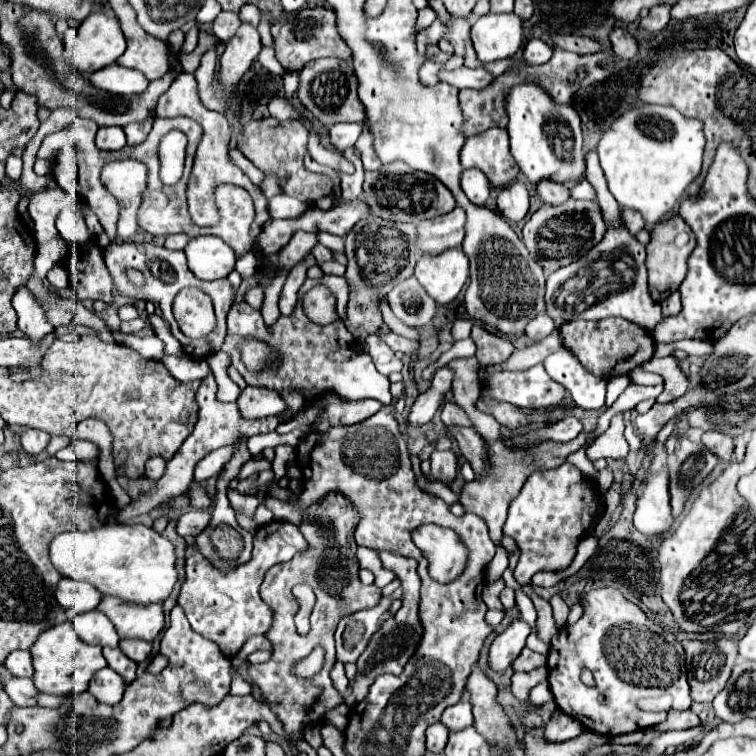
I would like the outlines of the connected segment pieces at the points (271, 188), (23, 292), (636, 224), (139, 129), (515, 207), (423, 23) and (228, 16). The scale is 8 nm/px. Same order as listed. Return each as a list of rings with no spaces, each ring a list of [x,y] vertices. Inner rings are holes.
[[[264,175],[262,183],[260,183],[260,191],[264,193],[264,197],[274,197],[278,193],[282,193],[282,187],[280,187],[280,179],[276,175]]]
[[[20,287],[18,289],[18,293],[12,299],[12,305],[14,305],[16,313],[18,313],[18,329],[32,343],[38,343],[46,335],[54,333],[54,327],[48,323],[42,307],[36,303],[34,295],[26,287]]]
[[[624,209],[624,211],[622,211],[622,217],[624,217],[624,221],[626,221],[626,225],[628,225],[628,229],[630,229],[632,233],[638,233],[638,231],[644,227],[642,215],[640,215],[640,213],[634,213],[634,209]]]
[[[146,119],[144,123],[134,123],[134,125],[128,125],[124,127],[124,133],[128,137],[128,145],[140,145],[140,141],[144,141],[152,129],[152,119]]]
[[[514,181],[512,185],[508,185],[500,191],[498,213],[510,223],[518,223],[526,217],[526,213],[528,213],[528,189],[522,181]]]
[[[430,5],[424,7],[424,9],[420,9],[420,11],[418,11],[418,17],[416,17],[416,33],[422,31],[422,29],[426,29],[434,19],[436,19],[436,13],[432,11]]]
[[[220,13],[214,21],[212,31],[218,37],[218,41],[226,43],[226,41],[230,41],[230,37],[234,37],[238,25],[240,25],[240,19],[236,13]]]

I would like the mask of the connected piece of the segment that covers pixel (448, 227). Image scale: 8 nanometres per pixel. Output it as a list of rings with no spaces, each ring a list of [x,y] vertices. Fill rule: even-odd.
[[[456,206],[442,217],[418,223],[418,251],[426,255],[438,255],[446,249],[460,247],[465,237],[465,221],[465,212]]]

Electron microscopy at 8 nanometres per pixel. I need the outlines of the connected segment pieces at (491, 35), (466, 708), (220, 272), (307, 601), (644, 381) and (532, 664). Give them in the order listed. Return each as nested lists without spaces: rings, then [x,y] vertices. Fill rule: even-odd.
[[[488,13],[472,25],[472,45],[480,63],[512,57],[522,45],[522,19],[516,13]]]
[[[466,699],[458,701],[456,705],[444,711],[442,723],[448,727],[448,731],[454,731],[454,733],[470,727],[472,725],[472,705]]]
[[[204,235],[190,239],[186,249],[188,267],[198,279],[224,279],[234,269],[236,255],[220,237]]]
[[[296,585],[292,589],[292,595],[296,597],[300,608],[296,613],[296,627],[298,627],[298,633],[308,633],[310,631],[310,613],[312,613],[313,606],[315,604],[316,595],[314,591],[308,587],[308,585]]]
[[[640,367],[634,369],[630,375],[634,377],[634,383],[638,383],[638,385],[662,385],[664,383],[664,379],[660,375],[644,373],[644,369],[640,369]]]
[[[524,647],[522,653],[518,655],[518,659],[514,661],[512,669],[526,673],[526,671],[532,671],[532,669],[536,669],[536,667],[540,667],[540,665],[546,665],[546,657],[540,655],[540,653],[530,651],[528,647]]]

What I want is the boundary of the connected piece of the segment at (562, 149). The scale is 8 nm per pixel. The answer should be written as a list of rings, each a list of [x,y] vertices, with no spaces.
[[[516,85],[506,99],[506,111],[510,117],[510,149],[530,183],[544,179],[556,183],[576,183],[586,177],[586,163],[582,153],[582,127],[580,117],[570,105],[554,105],[550,95],[538,85]]]

